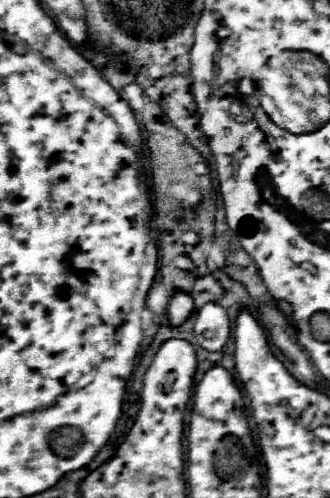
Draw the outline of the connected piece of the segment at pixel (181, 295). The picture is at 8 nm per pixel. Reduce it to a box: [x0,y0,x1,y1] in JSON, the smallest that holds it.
[166,290,194,328]

